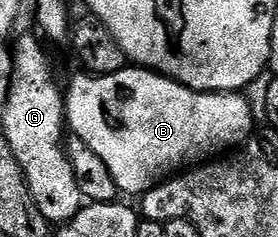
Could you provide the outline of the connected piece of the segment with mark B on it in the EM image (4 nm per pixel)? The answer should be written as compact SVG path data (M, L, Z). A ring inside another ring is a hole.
M128 66L108 76L79 74L71 85L66 85L65 120L70 131L71 128L75 131L72 132L74 139L85 142L85 146L109 166L109 174L113 174L120 193L128 192L139 198L172 174L186 169L192 161L207 162L222 157L228 150L244 143L252 135L251 127L255 124L251 104L245 97L237 92L194 92L162 72Z

